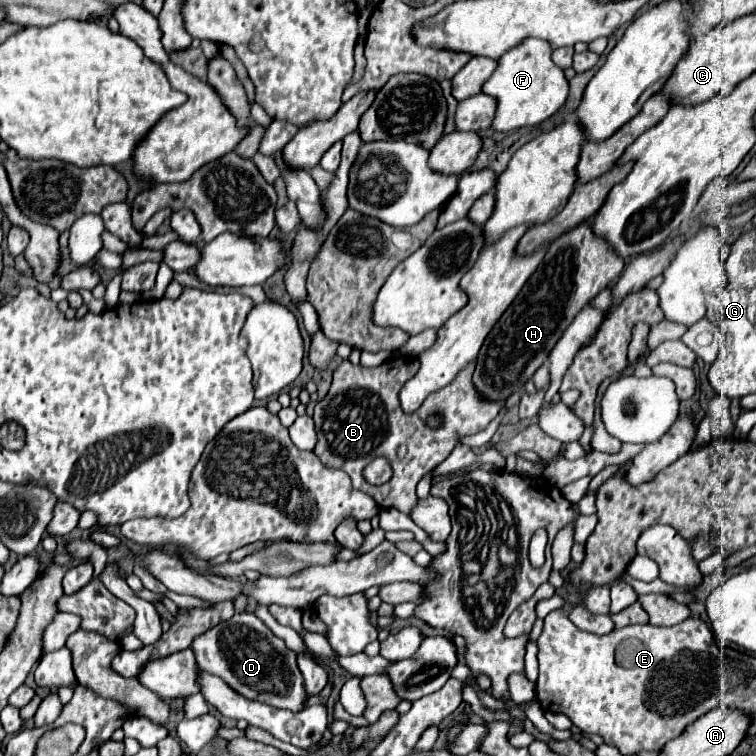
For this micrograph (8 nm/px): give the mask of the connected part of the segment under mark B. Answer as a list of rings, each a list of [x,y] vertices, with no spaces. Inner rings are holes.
[[[393,356],[377,368],[353,366],[349,360],[343,360],[333,372],[333,384],[327,396],[315,404],[313,414],[317,430],[317,446],[313,452],[317,458],[325,466],[345,470],[353,480],[353,488],[371,494],[379,506],[393,506],[407,516],[419,502],[415,494],[419,480],[441,464],[461,438],[481,432],[501,408],[499,402],[479,402],[479,394],[475,394],[475,388],[471,386],[471,374],[475,368],[471,362],[451,386],[431,394],[415,414],[405,414],[399,406],[397,394],[417,368],[419,360],[415,356]],[[429,416],[441,416],[441,424],[431,428],[427,424]],[[379,456],[389,460],[393,476],[389,482],[375,486],[363,478],[363,466]]]

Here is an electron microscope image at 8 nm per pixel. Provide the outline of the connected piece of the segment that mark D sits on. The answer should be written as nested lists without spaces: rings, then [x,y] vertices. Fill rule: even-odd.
[[[239,612],[233,618],[219,622],[191,642],[191,650],[201,670],[223,678],[235,692],[245,698],[265,702],[275,708],[301,710],[305,700],[303,678],[293,654],[281,638],[277,638],[263,620],[255,614]]]

